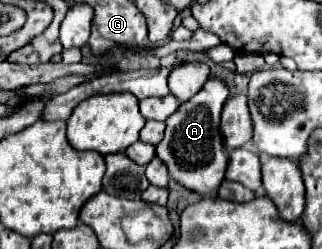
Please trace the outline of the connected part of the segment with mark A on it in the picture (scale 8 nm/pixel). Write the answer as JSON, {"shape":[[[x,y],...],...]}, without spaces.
{"shape":[[[208,79],[208,83],[180,109],[166,119],[164,139],[156,145],[156,157],[168,167],[170,177],[182,187],[200,193],[202,197],[218,197],[218,187],[224,181],[228,165],[228,151],[220,135],[220,113],[228,99],[228,87],[220,79]]]}

